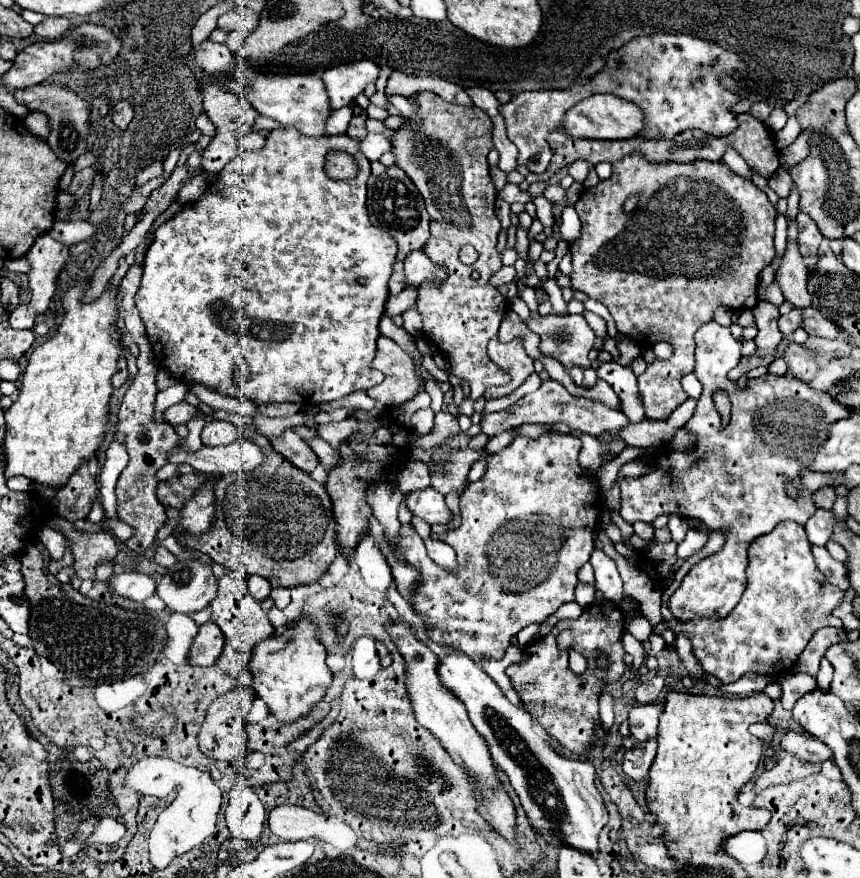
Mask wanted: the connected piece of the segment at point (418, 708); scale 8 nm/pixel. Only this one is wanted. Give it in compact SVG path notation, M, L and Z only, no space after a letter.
M394 618L394 624L388 628L390 636L394 638L400 654L406 660L406 686L412 698L412 708L416 714L416 720L420 726L428 728L444 746L444 750L452 756L452 760L466 772L466 776L472 780L474 784L474 794L476 794L476 810L482 814L482 818L492 826L494 832L498 832L506 842L510 844L518 844L516 838L516 810L514 810L514 802L510 800L506 788L502 786L502 782L496 776L496 766L494 760L488 752L488 746L484 742L484 738L476 732L476 728L470 724L470 718L466 716L466 708L462 702L458 702L454 696L450 696L450 692L440 684L436 668L438 668L438 656L436 652L428 646L422 644L408 628L406 622L402 622L400 618Z

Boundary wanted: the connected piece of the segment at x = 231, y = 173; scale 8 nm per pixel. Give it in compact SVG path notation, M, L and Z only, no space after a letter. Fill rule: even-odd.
M282 126L272 130L266 136L266 144L260 150L242 150L226 168L218 174L214 182L208 184L206 194L198 202L188 202L182 212L178 212L172 220L162 224L144 258L144 276L140 290L136 294L136 308L140 318L144 320L146 334L154 352L154 358L162 370L166 370L174 380L180 378L184 384L202 384L210 390L216 390L224 396L246 396L260 404L280 404L280 402L296 402L300 406L320 406L322 402L340 400L356 390L368 390L384 380L382 372L372 368L372 360L376 354L376 340L380 336L378 322L384 314L384 304L388 298L388 280L392 274L392 266L396 262L396 244L388 232L382 232L372 226L366 212L366 180L370 176L370 162L358 152L360 140L342 136L322 136L312 138L304 136L296 128ZM330 150L344 150L356 154L360 172L352 180L332 180L324 174L324 158ZM366 278L366 284L358 280ZM246 358L250 364L250 382L244 388L238 388L234 382L236 362Z

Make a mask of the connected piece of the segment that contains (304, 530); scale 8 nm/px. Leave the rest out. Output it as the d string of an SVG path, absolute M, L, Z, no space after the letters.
M242 430L242 438L254 440L266 454L266 462L252 472L222 476L216 490L216 520L202 536L178 536L178 542L208 554L224 568L264 576L272 588L294 588L318 582L334 558L342 552L332 516L332 500L324 484L296 468L278 454L268 438L254 430Z

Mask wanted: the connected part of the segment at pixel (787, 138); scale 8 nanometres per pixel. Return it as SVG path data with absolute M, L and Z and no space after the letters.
M792 116L792 118L786 122L786 126L784 126L776 136L774 136L774 138L776 138L778 148L780 148L780 150L784 150L788 142L794 142L794 140L796 140L796 136L800 134L800 130L802 130L802 126L798 124L798 118L796 118L796 116Z

